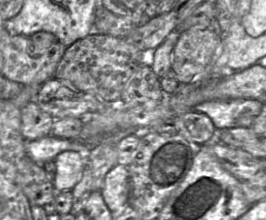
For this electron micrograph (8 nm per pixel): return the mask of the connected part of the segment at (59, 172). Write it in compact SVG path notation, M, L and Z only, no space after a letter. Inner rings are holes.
M63 151L54 159L56 172L54 187L57 192L72 190L80 181L84 170L84 157L78 151Z

